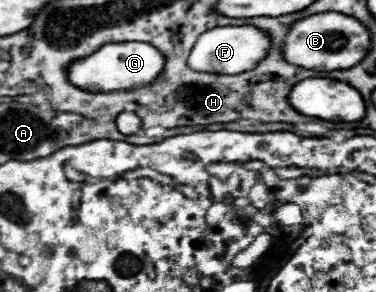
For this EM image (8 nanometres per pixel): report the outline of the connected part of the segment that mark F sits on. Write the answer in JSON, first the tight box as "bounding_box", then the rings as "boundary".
{"bounding_box":[189,25,271,75],"boundary":[[[253,25],[215,27],[211,31],[205,31],[197,39],[189,55],[189,67],[195,71],[207,71],[217,75],[239,75],[255,69],[269,55],[269,49],[271,49],[271,37]]]}

